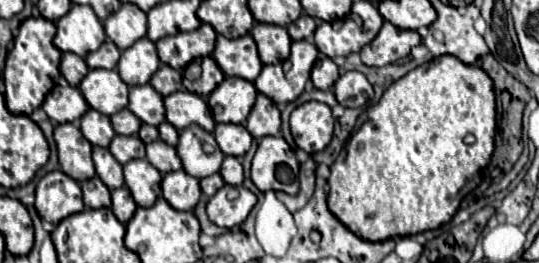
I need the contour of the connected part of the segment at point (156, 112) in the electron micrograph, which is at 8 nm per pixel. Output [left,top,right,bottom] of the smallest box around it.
[127,84,165,126]

